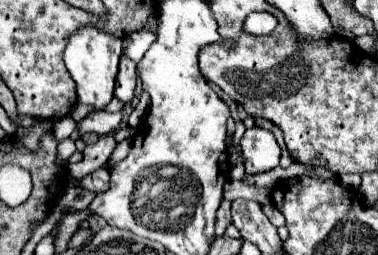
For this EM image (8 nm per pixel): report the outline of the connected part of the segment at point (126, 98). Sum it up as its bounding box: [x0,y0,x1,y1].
[116,57,136,103]

